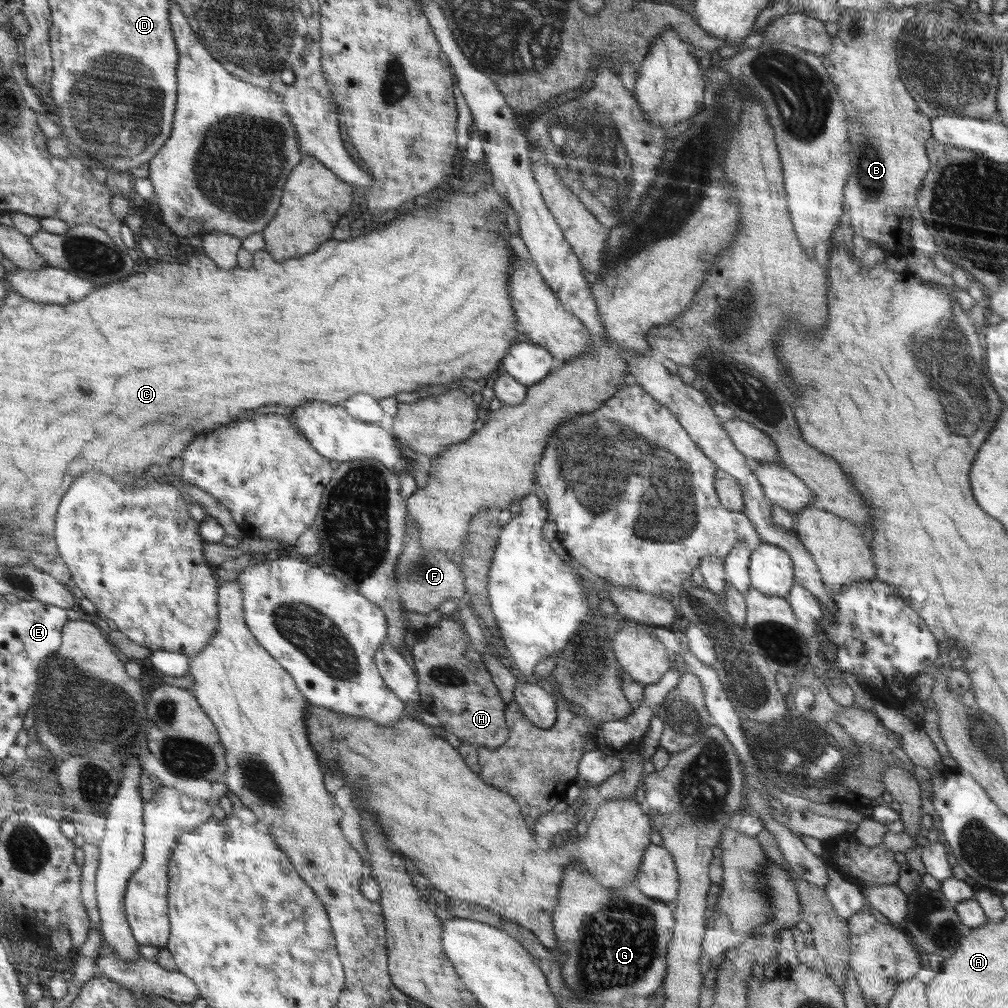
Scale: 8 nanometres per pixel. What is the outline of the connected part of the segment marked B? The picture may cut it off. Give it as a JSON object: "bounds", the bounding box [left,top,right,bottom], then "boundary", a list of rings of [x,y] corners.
{"bounds":[821,4,932,257],"boundary":[[[918,4],[902,10],[889,8],[880,12],[842,9],[838,22],[840,29],[835,36],[830,37],[833,49],[821,56],[823,65],[846,106],[846,116],[850,124],[852,152],[849,152],[849,155],[852,174],[844,188],[845,207],[848,206],[848,214],[852,216],[855,233],[867,240],[868,246],[882,249],[887,256],[895,257],[907,256],[913,250],[911,221],[913,216],[919,214],[916,194],[931,168],[925,149],[927,140],[932,136],[931,118],[919,109],[913,96],[910,96],[905,84],[900,80],[896,54],[897,39],[907,20],[916,15],[918,10]]]}

